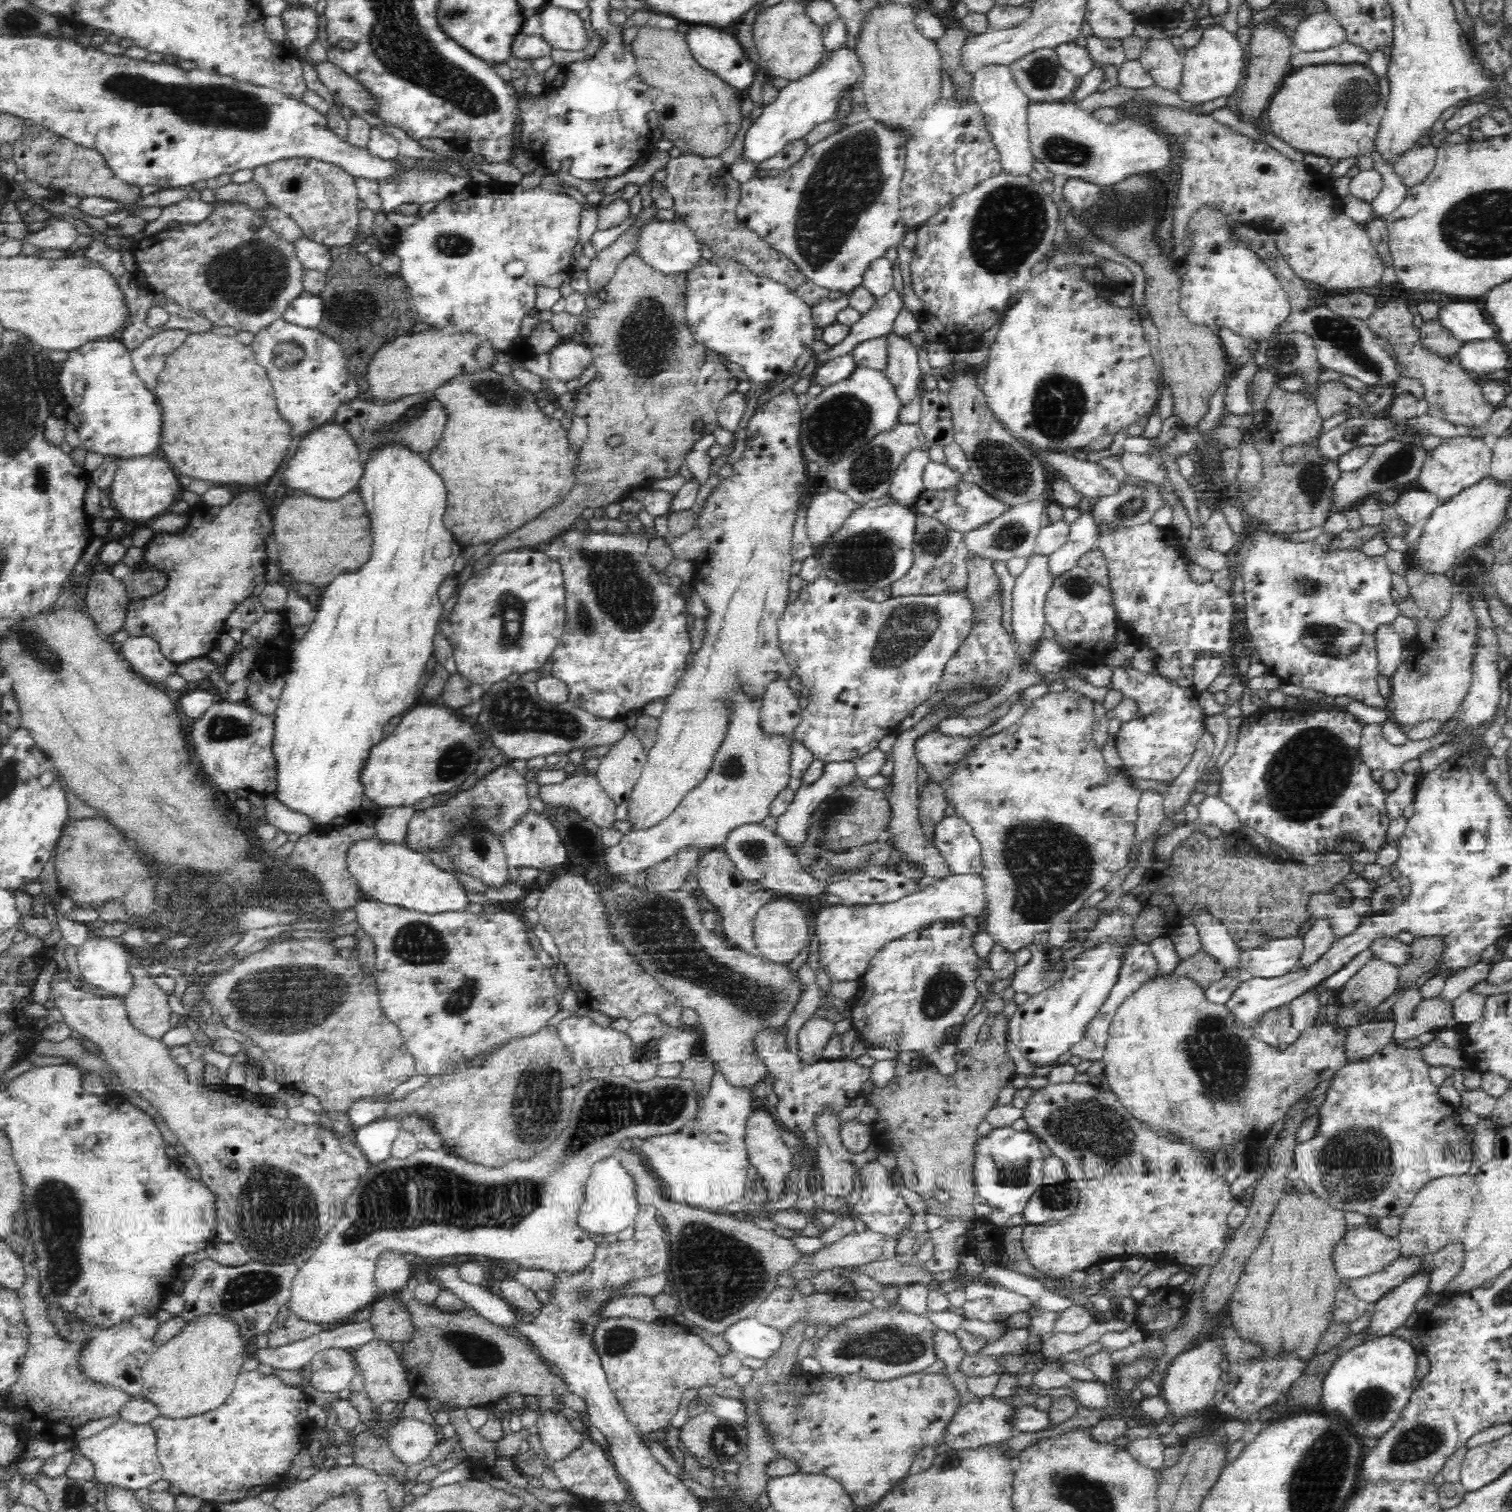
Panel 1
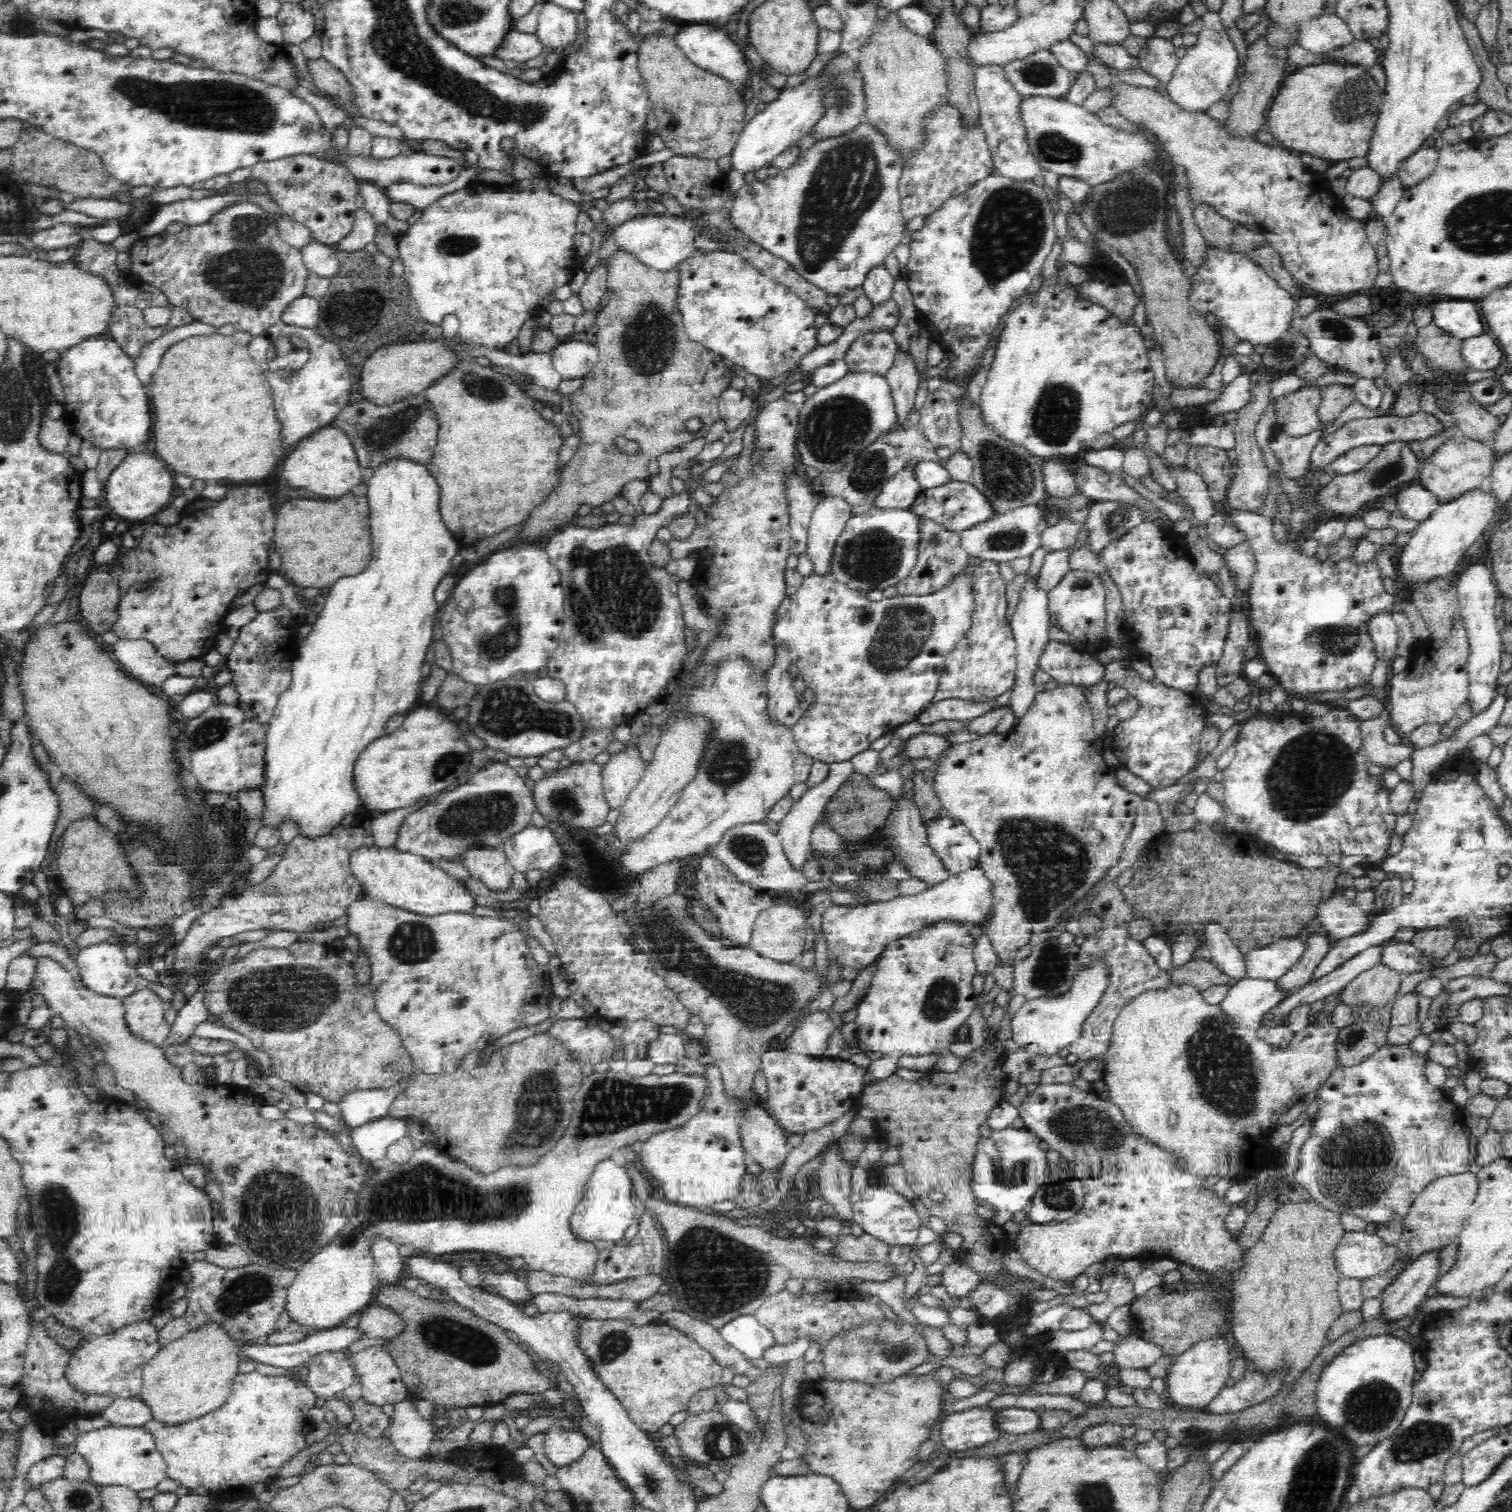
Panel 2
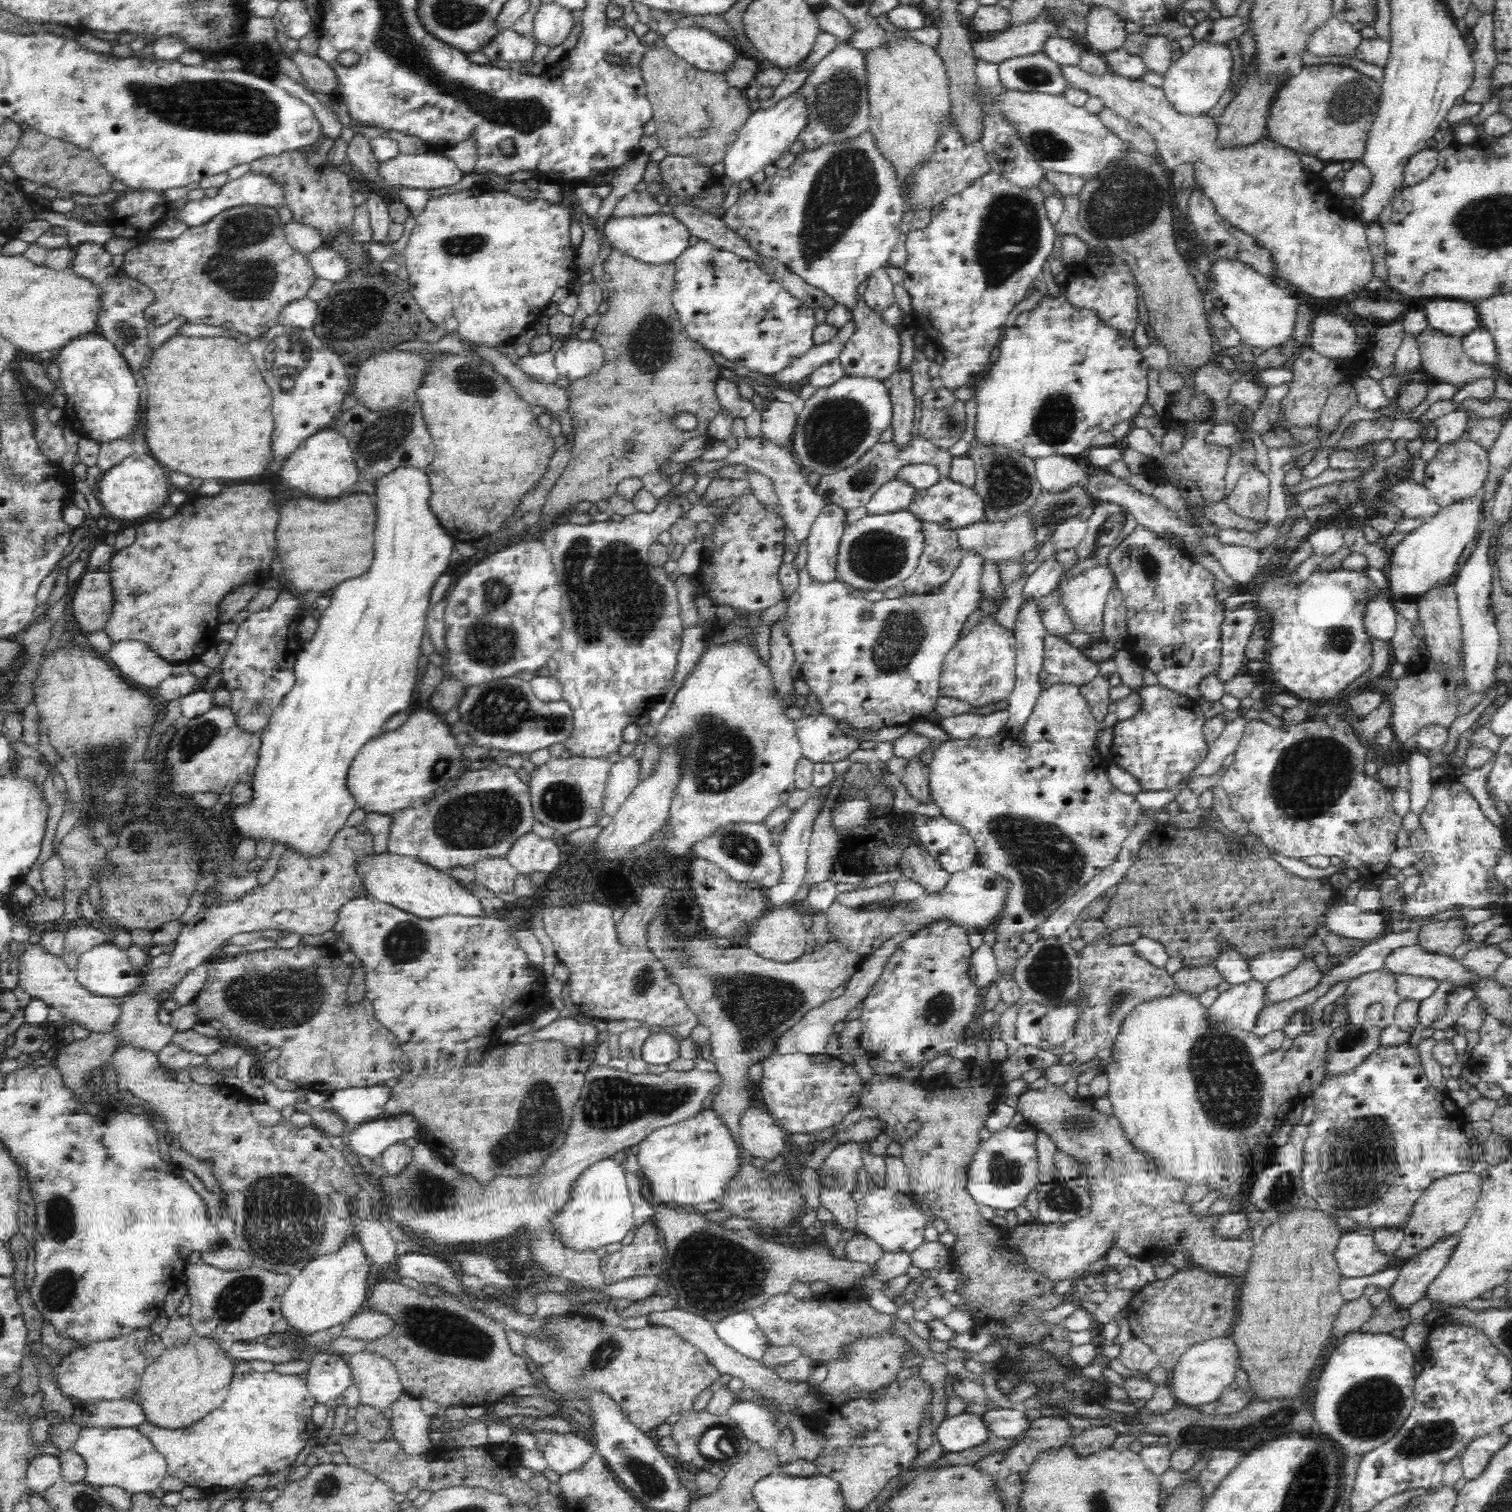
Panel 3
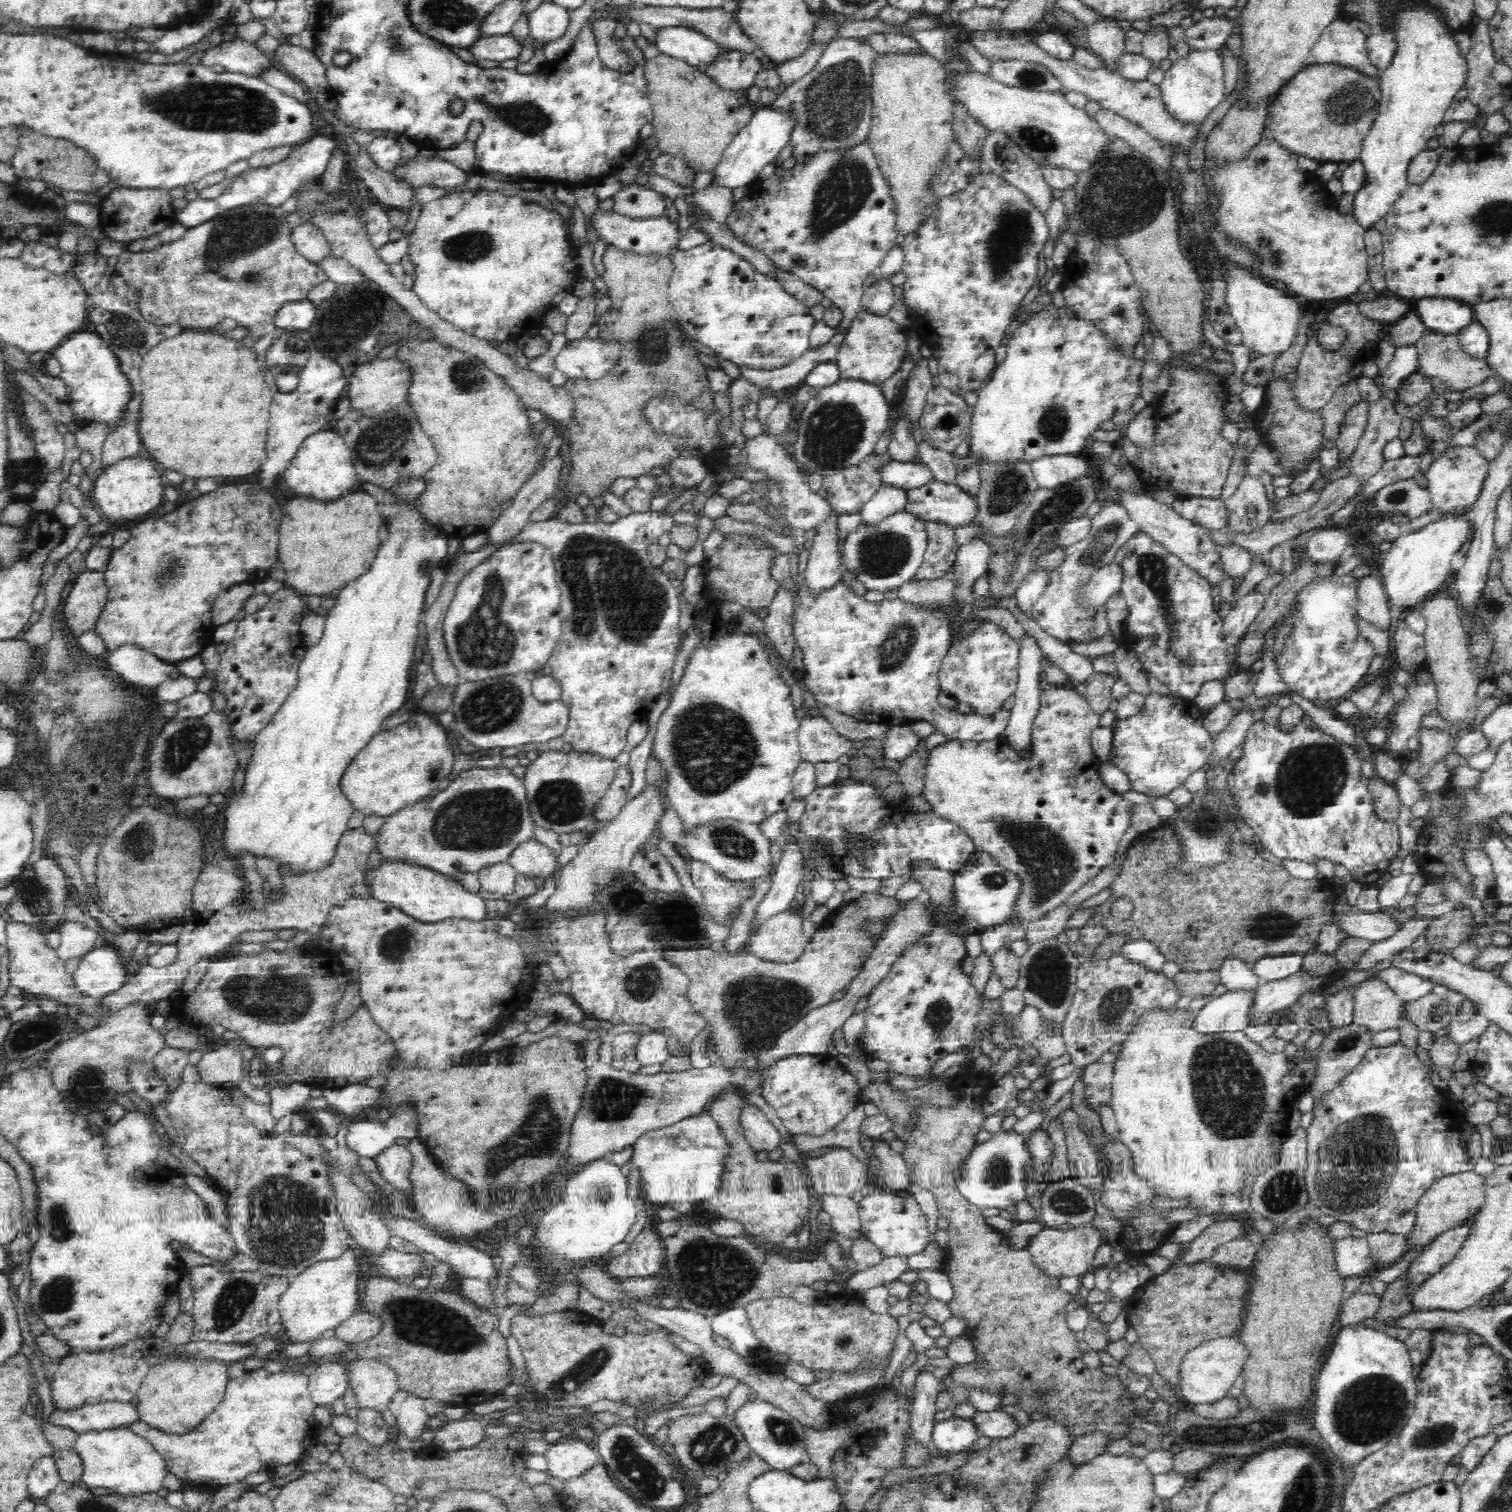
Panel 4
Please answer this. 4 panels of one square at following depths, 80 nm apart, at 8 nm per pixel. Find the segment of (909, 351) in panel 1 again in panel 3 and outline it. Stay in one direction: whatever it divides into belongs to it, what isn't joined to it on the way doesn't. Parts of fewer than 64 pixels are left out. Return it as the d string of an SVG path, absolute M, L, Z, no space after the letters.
M896 368L886 379L887 389L892 399L892 429L894 429L893 441L896 445L902 446L912 438L914 407L914 383L909 368Z

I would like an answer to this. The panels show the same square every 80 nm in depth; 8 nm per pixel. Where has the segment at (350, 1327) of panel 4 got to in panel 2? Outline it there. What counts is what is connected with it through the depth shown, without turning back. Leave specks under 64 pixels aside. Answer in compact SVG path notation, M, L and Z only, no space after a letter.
M375 1302L363 1312L358 1328L368 1338L392 1339L400 1336L406 1329L404 1318L392 1308Z

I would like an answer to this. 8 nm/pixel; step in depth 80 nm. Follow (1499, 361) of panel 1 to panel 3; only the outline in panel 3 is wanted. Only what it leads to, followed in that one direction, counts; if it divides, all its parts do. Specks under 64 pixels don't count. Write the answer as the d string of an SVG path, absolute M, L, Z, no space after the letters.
M1482 327L1474 330L1474 333L1461 339L1461 345L1464 354L1472 362L1486 367L1491 365L1495 367L1498 352L1493 337L1488 333L1488 330Z

